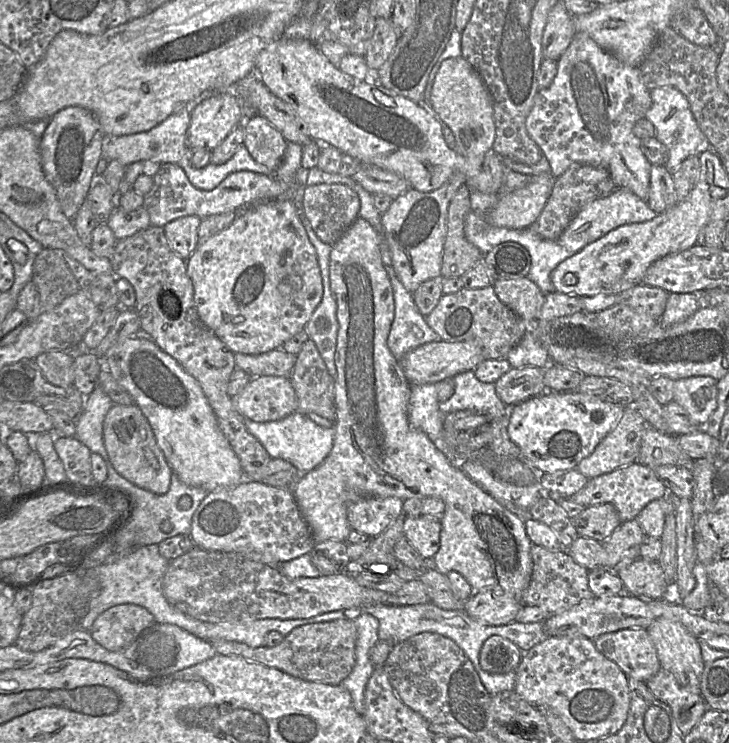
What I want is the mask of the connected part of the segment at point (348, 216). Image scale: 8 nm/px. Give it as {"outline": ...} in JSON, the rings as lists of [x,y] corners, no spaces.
{"outline":[[[344,184],[306,185],[303,210],[319,239],[333,245],[359,216],[360,199]]]}

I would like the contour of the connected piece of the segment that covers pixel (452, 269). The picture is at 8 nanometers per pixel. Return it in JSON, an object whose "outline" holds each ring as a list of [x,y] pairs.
{"outline":[[[463,185],[448,207],[441,277],[459,278],[483,261],[484,254],[465,237],[465,219],[470,211],[470,189]]]}

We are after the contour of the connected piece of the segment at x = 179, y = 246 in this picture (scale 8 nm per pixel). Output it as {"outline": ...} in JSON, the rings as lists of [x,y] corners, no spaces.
{"outline":[[[190,215],[175,219],[163,227],[171,249],[186,262],[198,246],[198,228],[201,220],[199,216]]]}

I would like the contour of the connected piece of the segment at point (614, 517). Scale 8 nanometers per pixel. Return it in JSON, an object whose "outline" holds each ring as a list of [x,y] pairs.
{"outline":[[[609,503],[585,507],[572,519],[579,536],[605,541],[621,524],[616,508]]]}

